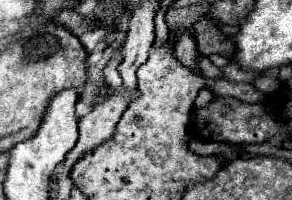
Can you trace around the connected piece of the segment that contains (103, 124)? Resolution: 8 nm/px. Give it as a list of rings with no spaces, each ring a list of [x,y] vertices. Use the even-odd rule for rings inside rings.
[[[111,90],[111,94],[103,102],[93,106],[93,110],[85,118],[79,120],[79,140],[77,140],[75,148],[65,158],[67,170],[71,170],[71,166],[85,152],[103,144],[105,140],[109,140],[113,136],[115,126],[129,102],[131,102],[129,96],[123,96],[119,90]]]

